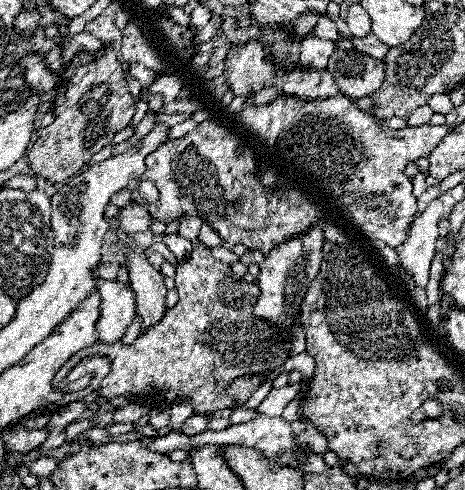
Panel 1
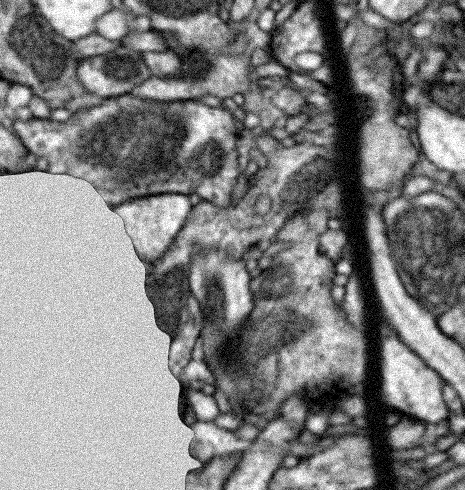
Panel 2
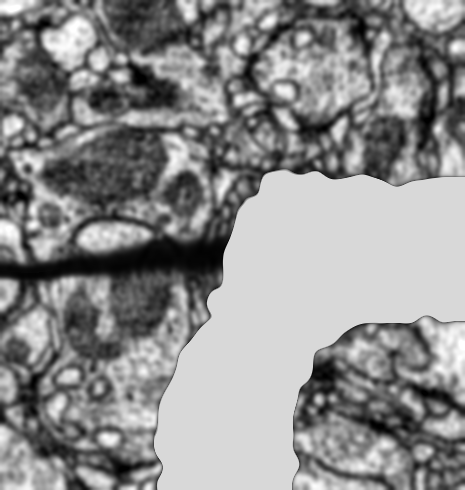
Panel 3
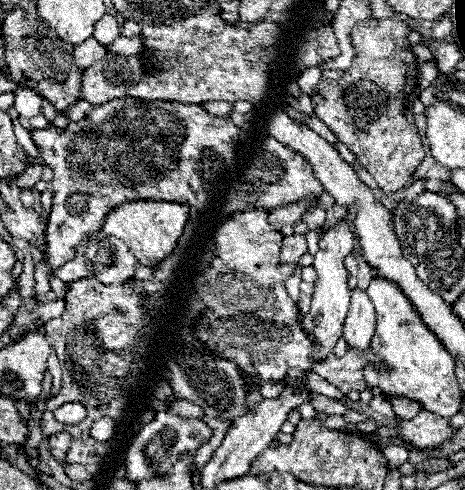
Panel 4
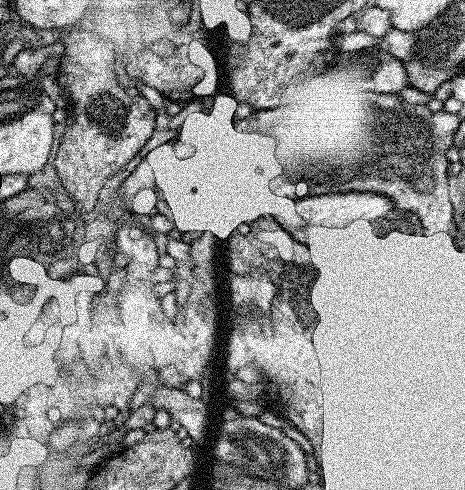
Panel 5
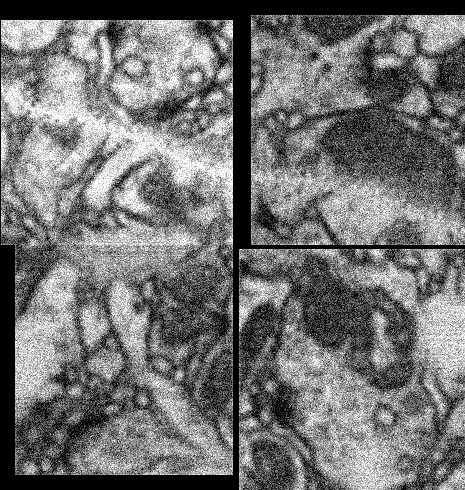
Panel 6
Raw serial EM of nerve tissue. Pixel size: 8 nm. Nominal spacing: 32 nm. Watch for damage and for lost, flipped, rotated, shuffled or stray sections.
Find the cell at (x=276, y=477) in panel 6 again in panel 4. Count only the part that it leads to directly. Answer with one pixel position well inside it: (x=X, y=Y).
(x=151, y=453)

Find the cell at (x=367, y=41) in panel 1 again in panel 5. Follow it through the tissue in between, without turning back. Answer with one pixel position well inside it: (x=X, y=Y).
(x=402, y=45)

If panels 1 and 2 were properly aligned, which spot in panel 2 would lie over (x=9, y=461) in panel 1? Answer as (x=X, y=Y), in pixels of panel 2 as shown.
(x=412, y=453)

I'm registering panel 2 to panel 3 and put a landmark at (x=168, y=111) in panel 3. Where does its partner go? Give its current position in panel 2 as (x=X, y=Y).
(x=194, y=81)

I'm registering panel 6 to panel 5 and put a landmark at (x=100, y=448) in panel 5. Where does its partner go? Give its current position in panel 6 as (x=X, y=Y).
(x=81, y=410)

